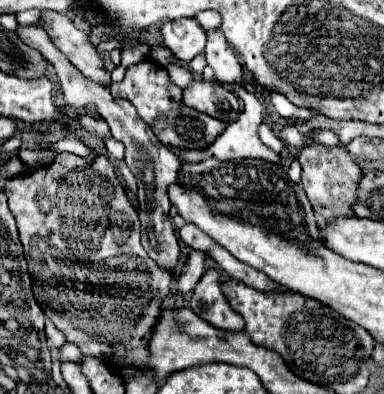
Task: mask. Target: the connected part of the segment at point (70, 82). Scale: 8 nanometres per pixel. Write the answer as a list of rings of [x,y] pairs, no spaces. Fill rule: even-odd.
[[[19,26],[17,36],[29,44],[31,48],[39,50],[47,62],[53,64],[57,78],[61,82],[61,90],[65,96],[65,104],[73,108],[85,108],[87,104],[95,104],[99,110],[99,116],[109,124],[111,136],[125,146],[125,162],[135,174],[137,180],[137,198],[139,198],[139,218],[141,218],[141,244],[145,252],[155,260],[159,268],[165,268],[167,272],[175,272],[179,262],[179,240],[173,230],[173,224],[169,222],[169,198],[167,198],[167,186],[177,178],[177,172],[181,168],[179,156],[163,146],[153,130],[137,116],[137,110],[127,100],[117,100],[111,96],[109,88],[103,84],[95,84],[89,78],[85,78],[51,42],[49,34],[43,32],[41,26]]]

